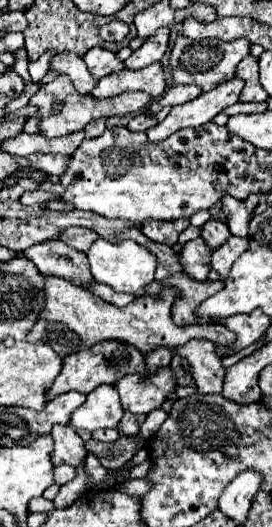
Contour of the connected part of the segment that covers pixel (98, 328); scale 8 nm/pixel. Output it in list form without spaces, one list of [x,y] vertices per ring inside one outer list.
[[[46,276],[44,282],[44,308],[40,312],[40,320],[36,320],[32,332],[28,334],[28,342],[42,342],[52,346],[52,350],[60,356],[72,354],[76,350],[86,350],[88,346],[102,340],[122,340],[136,346],[142,352],[150,352],[156,346],[176,348],[186,344],[192,338],[208,338],[214,344],[232,344],[234,334],[226,330],[224,324],[218,328],[192,328],[192,326],[176,326],[170,316],[172,308],[172,290],[164,290],[164,298],[140,296],[136,302],[118,308],[86,288],[74,286],[64,278]]]

